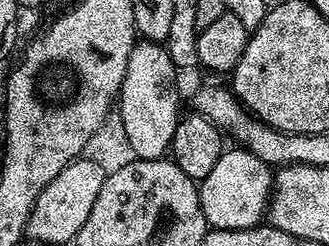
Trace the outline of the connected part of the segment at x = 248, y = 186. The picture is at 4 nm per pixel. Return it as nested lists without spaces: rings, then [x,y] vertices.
[[[224,149],[223,155],[213,164],[209,176],[198,183],[201,212],[208,227],[216,230],[244,230],[260,225],[269,210],[273,189],[273,170],[251,150]]]

